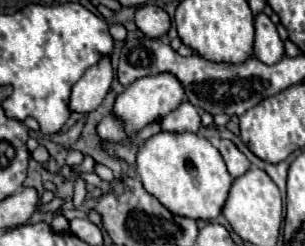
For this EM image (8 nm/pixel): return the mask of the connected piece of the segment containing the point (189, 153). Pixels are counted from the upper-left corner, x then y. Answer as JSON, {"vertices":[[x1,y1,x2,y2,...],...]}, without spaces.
{"vertices":[[159,132,149,138,139,148,137,172,145,190,153,194,169,212,191,220,215,220,223,212,223,204,233,184,217,148,213,148,207,138,189,132]]}

